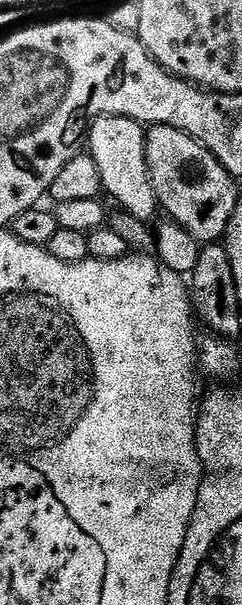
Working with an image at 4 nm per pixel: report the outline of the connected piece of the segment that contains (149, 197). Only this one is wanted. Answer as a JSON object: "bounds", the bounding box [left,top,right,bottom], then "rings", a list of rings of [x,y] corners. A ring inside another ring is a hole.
{"bounds":[85,117,160,223],"rings":[[[99,117],[91,122],[85,138],[93,163],[97,163],[97,171],[101,171],[102,192],[108,193],[119,204],[116,206],[122,212],[133,215],[133,219],[151,223],[160,208],[147,174],[146,142],[144,126],[128,117]]]}

